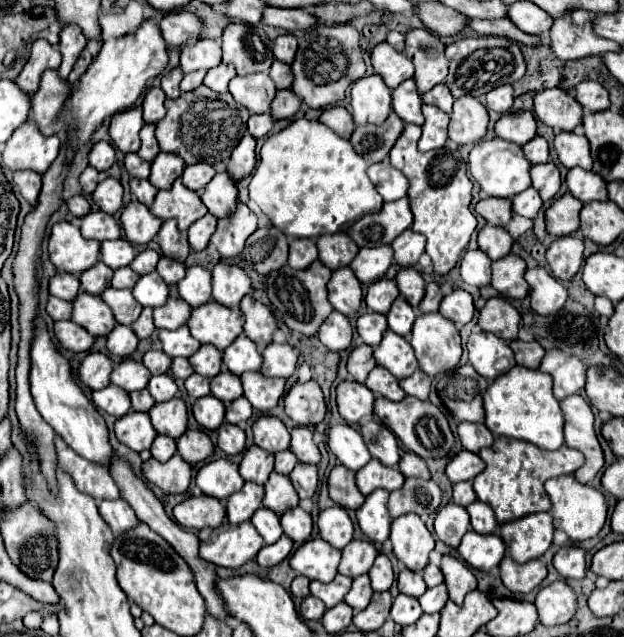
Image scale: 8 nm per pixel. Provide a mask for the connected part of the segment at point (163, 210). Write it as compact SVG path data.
M180 179L174 181L172 189L168 191L158 191L154 203L150 205L150 211L160 217L160 219L176 219L178 221L178 229L182 233L188 231L188 227L204 217L208 213L206 205L202 203L202 199L198 197L196 191L188 189L182 185Z

